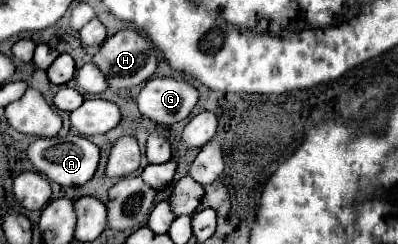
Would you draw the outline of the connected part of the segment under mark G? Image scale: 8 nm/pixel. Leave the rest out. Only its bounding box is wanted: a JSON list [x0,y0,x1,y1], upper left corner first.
[136,77,198,125]

